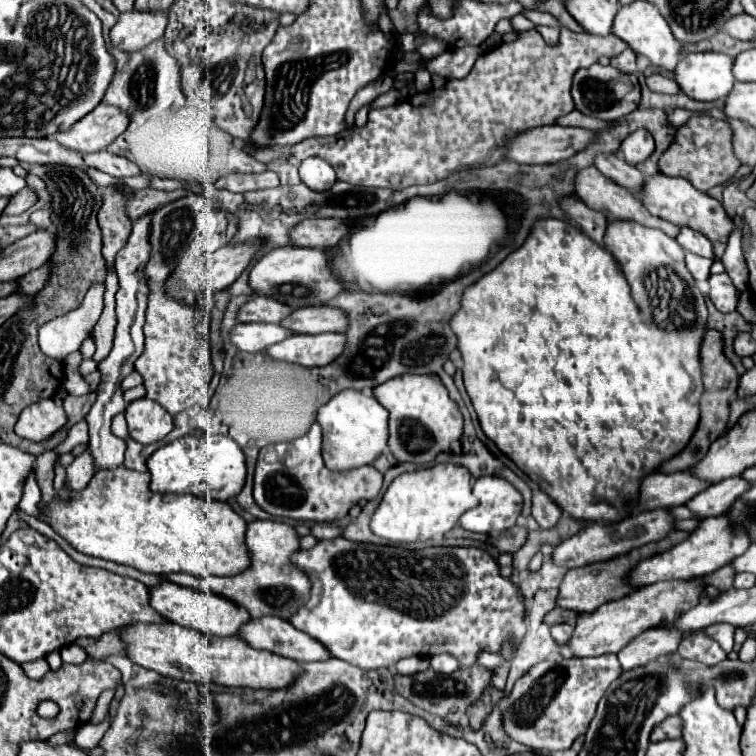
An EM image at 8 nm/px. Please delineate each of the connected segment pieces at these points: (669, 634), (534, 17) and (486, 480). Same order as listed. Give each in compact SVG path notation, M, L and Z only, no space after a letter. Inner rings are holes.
M652 628L636 636L626 648L618 652L618 660L624 670L630 670L634 666L642 666L650 660L656 660L660 656L676 652L680 640L688 634L678 634L674 628Z
M524 12L524 16L528 16L532 22L538 22L538 24L542 24L542 26L560 28L560 26L558 26L558 22L556 22L550 14L546 14L546 12Z
M480 476L472 484L478 506L462 514L458 524L470 532L498 536L518 522L522 512L520 492L498 476Z

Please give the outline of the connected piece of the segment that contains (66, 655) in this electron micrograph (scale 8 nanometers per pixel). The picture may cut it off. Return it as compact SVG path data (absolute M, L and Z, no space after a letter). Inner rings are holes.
M74 644L62 648L60 656L62 656L62 662L66 662L66 664L82 664L88 658L86 652L80 646L74 646Z

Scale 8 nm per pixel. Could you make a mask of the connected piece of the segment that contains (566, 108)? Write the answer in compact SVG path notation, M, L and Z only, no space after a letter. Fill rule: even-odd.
M568 28L560 30L560 42L556 46L548 46L538 30L520 32L516 40L502 42L500 46L490 48L482 54L472 72L460 80L448 80L444 90L430 90L426 94L412 96L412 102L400 102L388 108L370 110L368 124L364 128L346 128L338 136L330 138L308 138L290 148L292 156L304 160L308 156L320 156L332 164L338 180L368 186L368 188L390 188L402 190L414 184L430 184L446 178L452 172L460 172L464 168L482 168L492 166L502 160L502 144L508 136L522 132L526 128L554 124L558 116L564 116L574 110L574 102L570 96L572 76L580 68L590 68L600 56L616 56L626 48L616 36L590 36L586 32L572 32Z

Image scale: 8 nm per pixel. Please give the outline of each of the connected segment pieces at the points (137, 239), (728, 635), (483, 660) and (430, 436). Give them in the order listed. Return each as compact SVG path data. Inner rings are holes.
M154 212L140 216L138 220L134 220L132 226L132 234L130 240L126 242L126 246L118 252L116 256L116 272L120 278L120 290L116 292L116 330L114 330L114 344L110 354L100 362L98 370L102 374L102 382L98 386L98 398L92 404L92 410L86 416L86 422L90 426L90 442L88 448L92 450L94 462L96 462L96 470L102 468L116 468L124 462L124 452L126 452L126 440L118 438L112 434L110 424L112 418L118 412L124 412L126 402L124 402L124 392L122 392L122 380L134 370L134 360L142 354L144 348L144 334L142 334L142 326L146 320L146 304L148 304L148 296L150 296L150 286L148 286L148 276L144 272L144 266L150 260L150 252L152 252L152 244L150 244L150 220L152 220Z
M712 624L710 628L706 628L706 634L714 640L718 640L718 644L722 646L722 650L726 654L732 652L732 640L734 640L734 626L730 624Z
M480 652L478 654L478 664L482 668L486 668L486 670L492 670L494 666L498 666L502 662L504 662L504 658L500 658L498 654L490 654L490 652Z
M404 374L374 388L376 400L390 412L388 450L398 462L430 464L462 438L462 414L436 375Z

